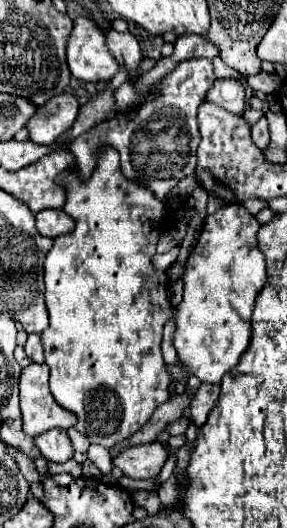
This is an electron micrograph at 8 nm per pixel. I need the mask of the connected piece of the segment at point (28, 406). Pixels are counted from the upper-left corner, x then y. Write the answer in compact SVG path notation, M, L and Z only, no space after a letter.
M29 364L21 370L19 398L23 430L29 436L39 436L49 428L69 428L77 422L77 416L63 406L57 406L57 400L49 392L47 364Z

